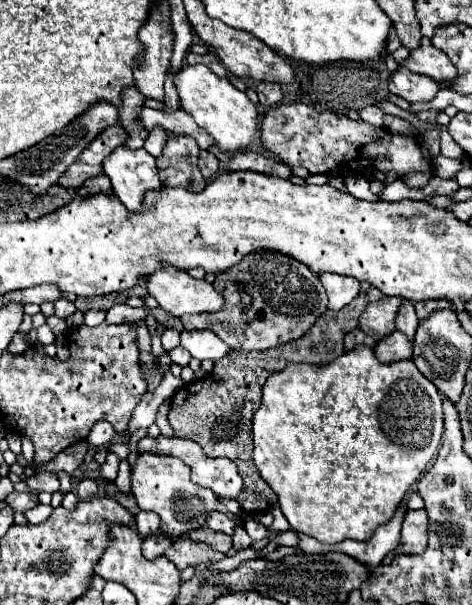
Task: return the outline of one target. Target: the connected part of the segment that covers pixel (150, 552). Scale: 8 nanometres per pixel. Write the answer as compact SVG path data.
M153 534L149 538L143 538L143 556L147 560L155 560L159 556L163 556L163 552L171 546L171 538L163 536L163 534Z

